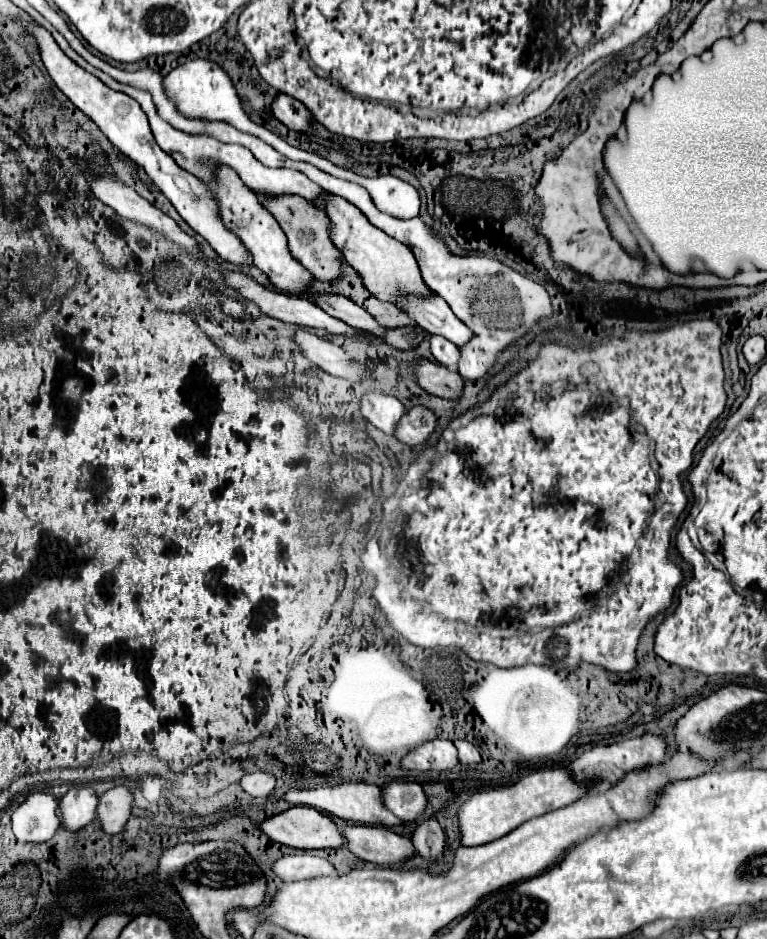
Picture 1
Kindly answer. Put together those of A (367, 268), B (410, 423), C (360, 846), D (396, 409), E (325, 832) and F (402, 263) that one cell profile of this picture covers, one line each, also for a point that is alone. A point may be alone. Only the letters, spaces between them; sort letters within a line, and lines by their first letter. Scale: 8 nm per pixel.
A F
B
C
D
E

